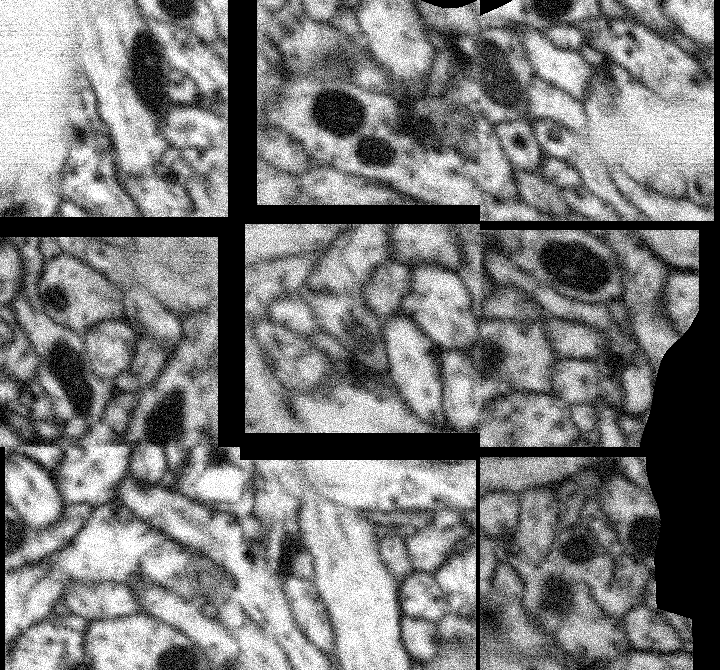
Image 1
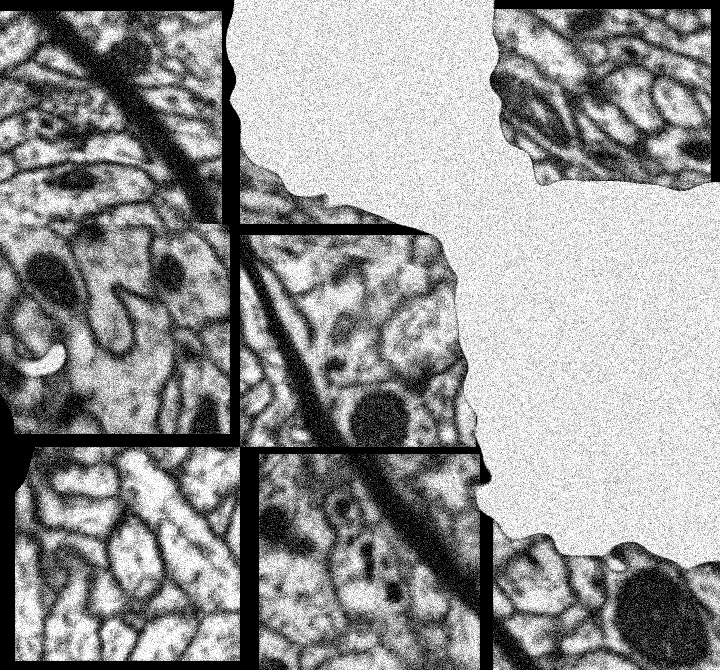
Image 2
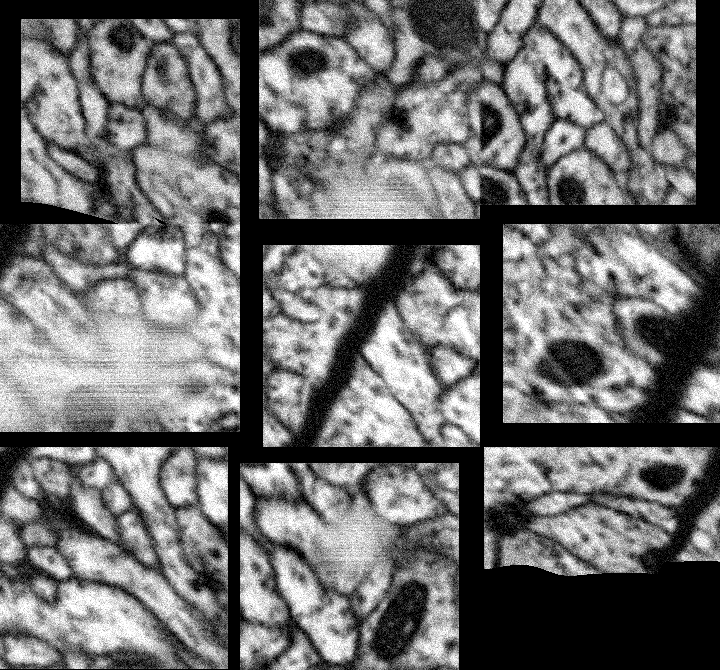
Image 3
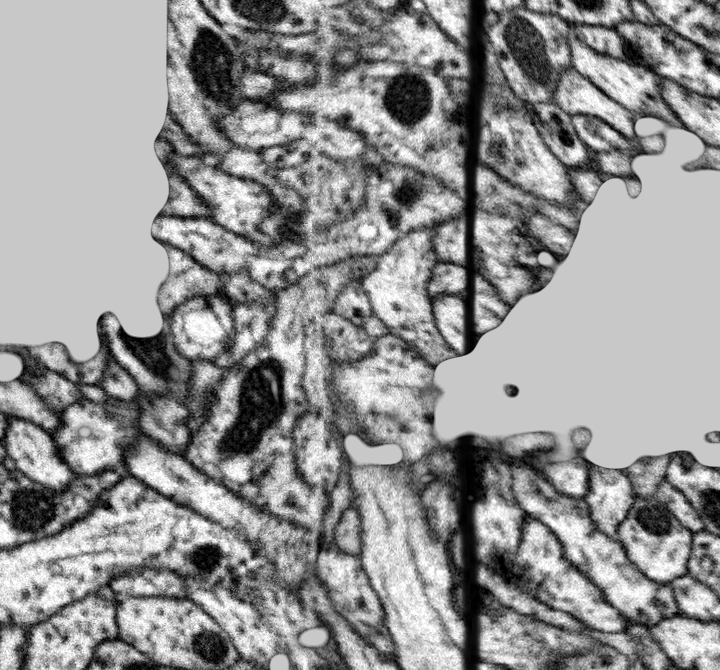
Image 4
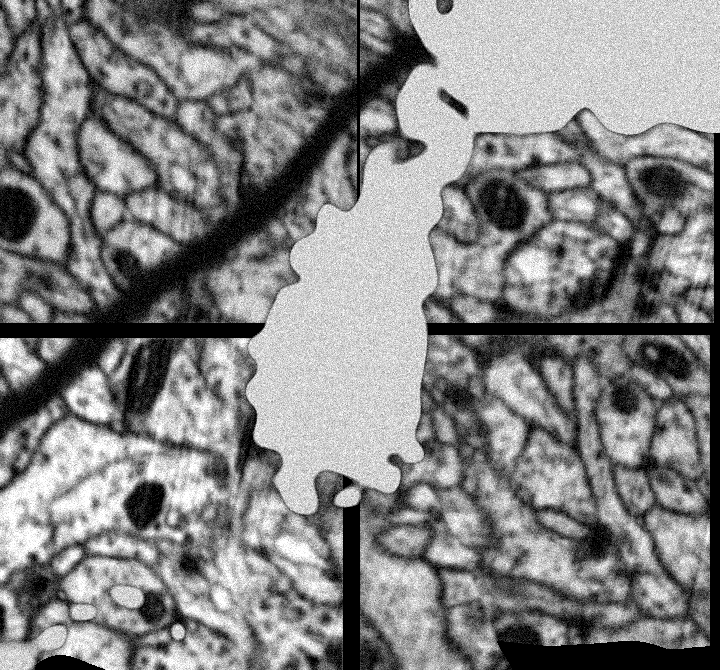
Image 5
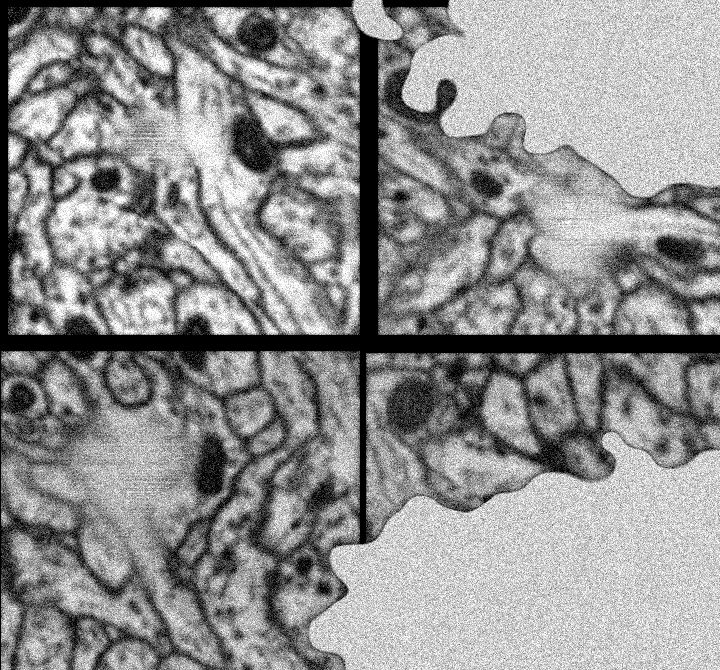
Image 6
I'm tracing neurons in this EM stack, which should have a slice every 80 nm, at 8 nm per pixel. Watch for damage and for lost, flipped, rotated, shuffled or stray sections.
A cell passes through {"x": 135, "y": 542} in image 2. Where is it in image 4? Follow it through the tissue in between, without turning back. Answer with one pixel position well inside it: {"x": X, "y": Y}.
{"x": 32, "y": 450}

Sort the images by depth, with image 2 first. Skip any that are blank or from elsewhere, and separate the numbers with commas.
2, 6, 1, 4, 5, 3

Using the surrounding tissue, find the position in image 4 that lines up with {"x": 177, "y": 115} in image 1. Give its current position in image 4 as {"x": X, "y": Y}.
{"x": 258, "y": 114}

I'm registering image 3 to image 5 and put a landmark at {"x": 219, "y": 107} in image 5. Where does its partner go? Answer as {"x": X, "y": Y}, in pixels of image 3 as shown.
{"x": 659, "y": 21}

